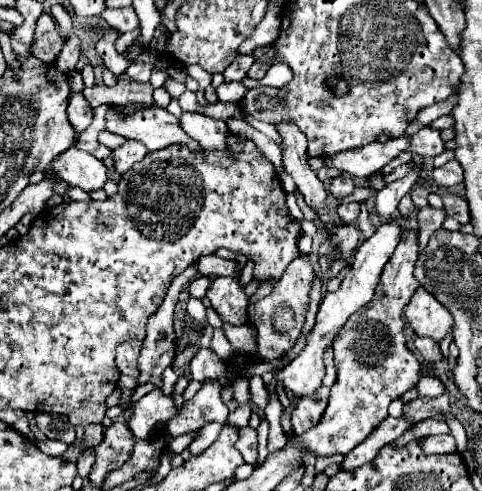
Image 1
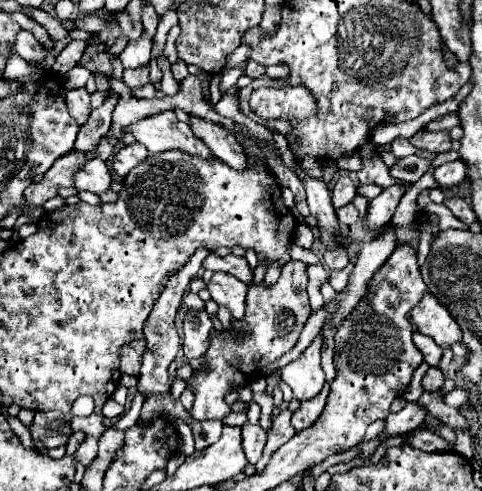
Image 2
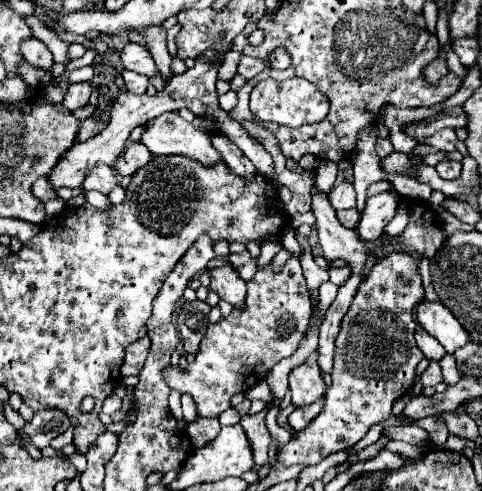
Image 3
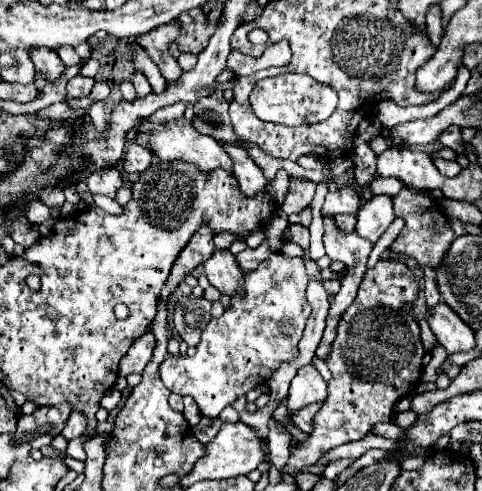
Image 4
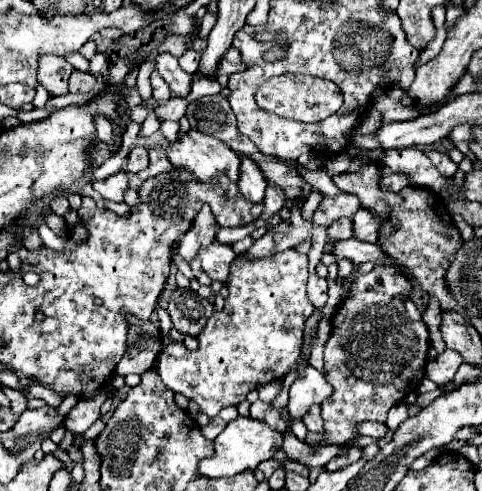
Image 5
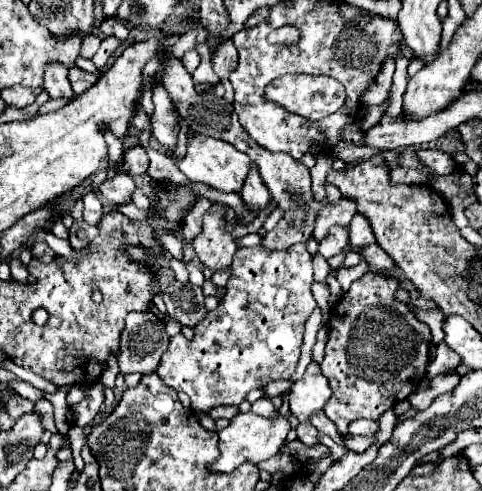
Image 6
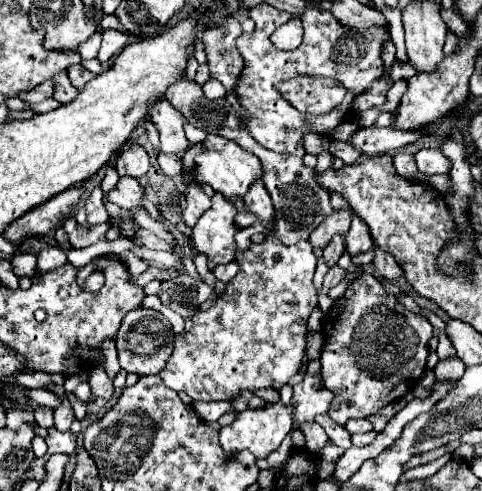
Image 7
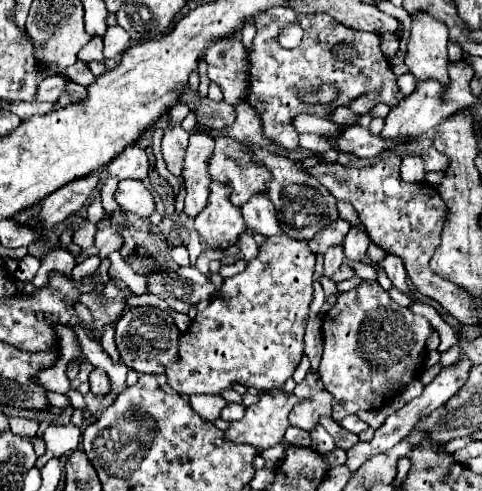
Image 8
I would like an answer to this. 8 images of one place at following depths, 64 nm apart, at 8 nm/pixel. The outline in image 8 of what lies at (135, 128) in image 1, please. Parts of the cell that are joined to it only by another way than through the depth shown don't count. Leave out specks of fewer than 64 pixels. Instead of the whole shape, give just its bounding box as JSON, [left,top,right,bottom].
[210,138,272,208]

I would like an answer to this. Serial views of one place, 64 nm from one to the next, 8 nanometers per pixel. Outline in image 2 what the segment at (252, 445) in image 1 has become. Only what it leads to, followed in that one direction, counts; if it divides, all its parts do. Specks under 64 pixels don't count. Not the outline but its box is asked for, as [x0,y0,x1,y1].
[242,422,266,464]

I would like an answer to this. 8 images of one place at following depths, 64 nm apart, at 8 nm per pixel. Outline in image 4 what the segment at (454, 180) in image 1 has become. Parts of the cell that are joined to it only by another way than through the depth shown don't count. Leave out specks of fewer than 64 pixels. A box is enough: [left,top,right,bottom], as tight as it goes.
[432,158,462,176]

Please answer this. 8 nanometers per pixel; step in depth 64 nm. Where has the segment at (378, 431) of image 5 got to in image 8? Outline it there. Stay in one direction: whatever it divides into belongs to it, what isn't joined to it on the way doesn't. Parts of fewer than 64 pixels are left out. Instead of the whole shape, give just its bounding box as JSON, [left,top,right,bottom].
[340,416,368,434]

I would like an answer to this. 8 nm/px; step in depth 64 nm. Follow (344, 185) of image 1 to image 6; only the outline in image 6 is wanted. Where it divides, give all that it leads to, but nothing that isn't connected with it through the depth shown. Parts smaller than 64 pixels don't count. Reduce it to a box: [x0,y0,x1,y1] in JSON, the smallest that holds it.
[312,198,356,242]

